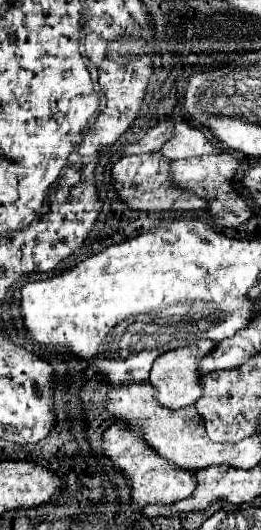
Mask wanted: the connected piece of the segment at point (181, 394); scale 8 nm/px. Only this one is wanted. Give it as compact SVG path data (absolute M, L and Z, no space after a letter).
M202 340L194 346L170 350L170 352L156 358L156 362L150 370L150 384L154 384L154 388L158 390L156 398L160 400L162 406L166 406L166 408L184 408L184 406L194 404L202 396L200 360L206 358L216 346L218 346L218 342L214 342L214 340Z

